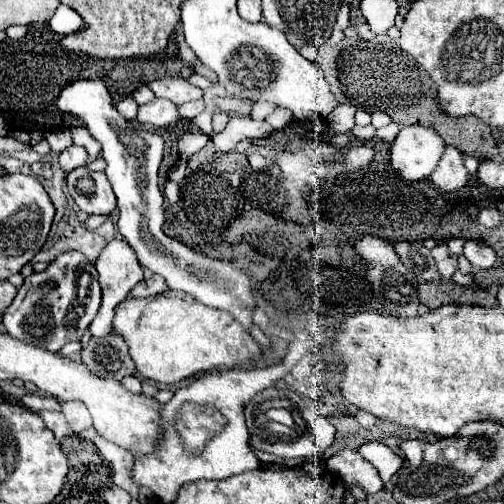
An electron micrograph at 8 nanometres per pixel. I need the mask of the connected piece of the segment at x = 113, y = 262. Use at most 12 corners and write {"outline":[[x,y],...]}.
{"outline":[[110,240],[98,260],[102,306],[92,336],[110,334],[114,308],[142,280],[134,250]]}

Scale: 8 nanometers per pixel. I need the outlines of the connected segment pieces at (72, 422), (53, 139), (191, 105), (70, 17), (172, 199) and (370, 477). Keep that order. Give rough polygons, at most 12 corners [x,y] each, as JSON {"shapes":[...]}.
{"shapes":[[[62,402],[64,414],[74,434],[92,426],[92,418],[82,402]],[[70,130],[46,132],[52,152],[60,154],[72,146]],[[186,102],[180,106],[184,118],[194,118],[204,110],[204,102]],[[58,6],[50,20],[52,32],[78,32],[84,24],[70,6]],[[167,181],[164,195],[170,204],[180,200],[180,185]],[[354,450],[328,458],[346,488],[382,490],[378,470]]]}

